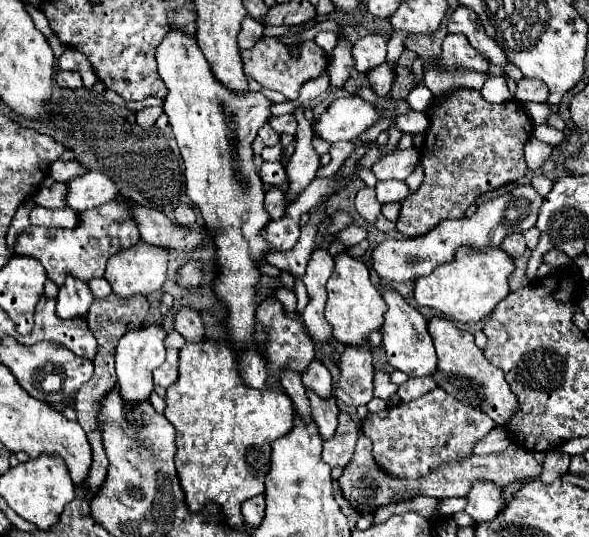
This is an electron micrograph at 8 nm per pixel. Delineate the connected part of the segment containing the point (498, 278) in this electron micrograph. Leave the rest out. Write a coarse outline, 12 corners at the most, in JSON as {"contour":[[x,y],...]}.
{"contour":[[460,248],[414,300],[478,324],[508,296],[512,258]]}

